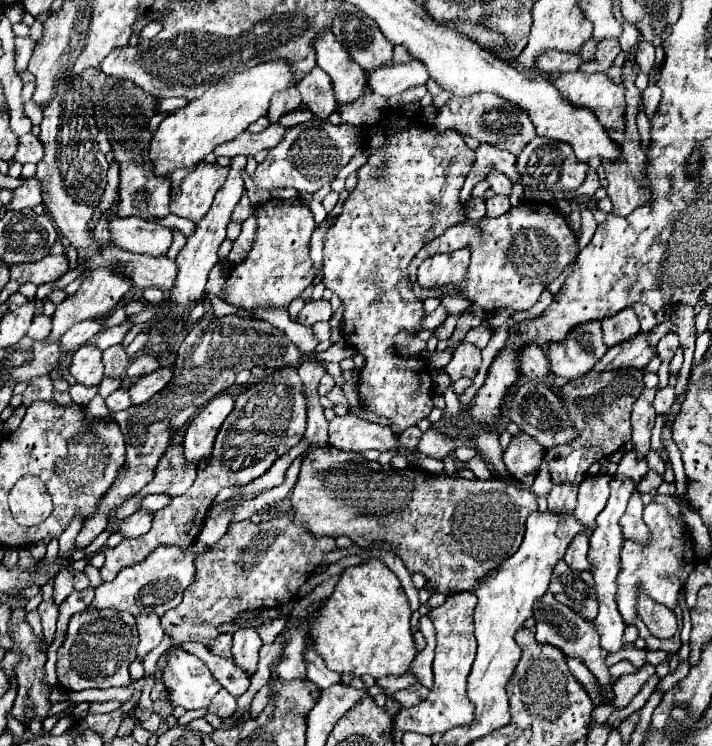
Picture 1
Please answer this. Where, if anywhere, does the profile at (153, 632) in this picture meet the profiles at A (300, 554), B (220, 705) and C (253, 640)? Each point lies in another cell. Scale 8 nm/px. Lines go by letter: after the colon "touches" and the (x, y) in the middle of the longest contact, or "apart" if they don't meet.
A: touches (161, 624)
B: apart
C: apart

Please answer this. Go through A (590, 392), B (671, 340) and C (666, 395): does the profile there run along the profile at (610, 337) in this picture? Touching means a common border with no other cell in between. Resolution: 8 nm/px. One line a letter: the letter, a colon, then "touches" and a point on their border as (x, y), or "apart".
A: apart
B: apart
C: apart

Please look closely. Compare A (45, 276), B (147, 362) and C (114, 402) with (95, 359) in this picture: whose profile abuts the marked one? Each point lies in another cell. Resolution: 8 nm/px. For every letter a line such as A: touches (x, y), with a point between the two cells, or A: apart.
A: apart
B: apart
C: apart

